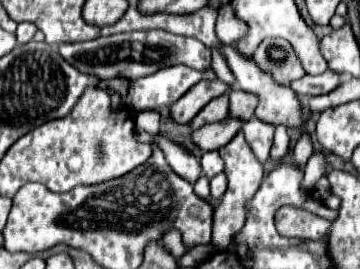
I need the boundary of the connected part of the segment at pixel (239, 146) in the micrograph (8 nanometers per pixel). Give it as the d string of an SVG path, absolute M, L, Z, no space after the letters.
M242 131L218 153L226 161L224 173L228 177L228 191L220 199L214 219L246 219L246 203L254 197L264 177L262 163L252 153Z

